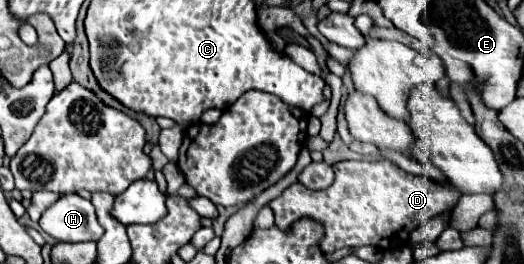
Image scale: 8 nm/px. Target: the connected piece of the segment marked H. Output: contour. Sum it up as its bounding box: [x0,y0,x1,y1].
[40,193,104,243]

